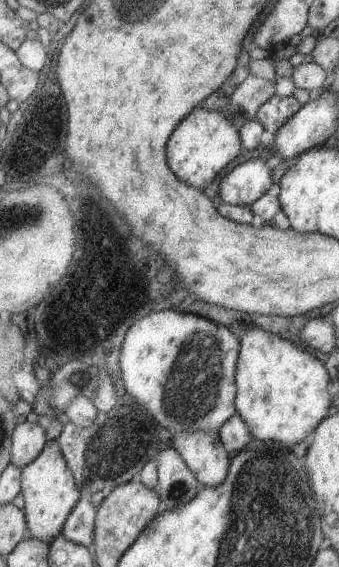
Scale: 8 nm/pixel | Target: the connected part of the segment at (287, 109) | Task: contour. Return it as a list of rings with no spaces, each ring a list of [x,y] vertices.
[[[274,93],[257,108],[254,119],[274,134],[301,106],[291,95],[282,98]]]

